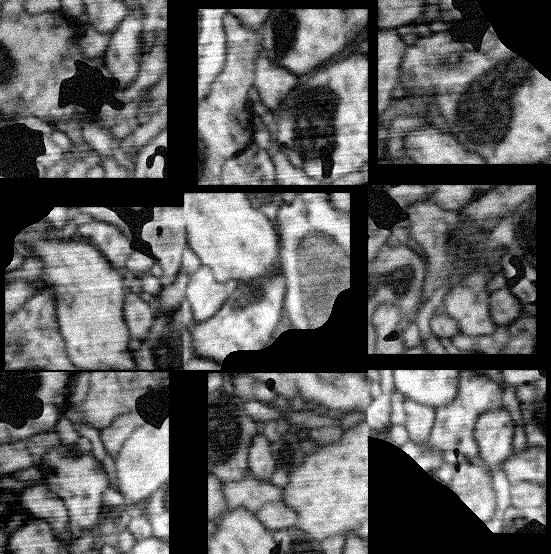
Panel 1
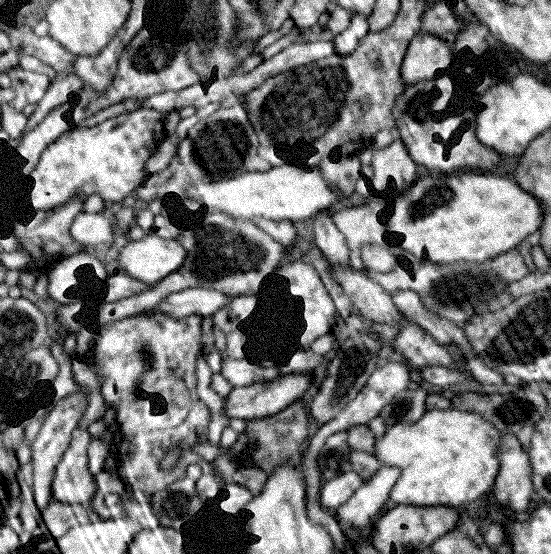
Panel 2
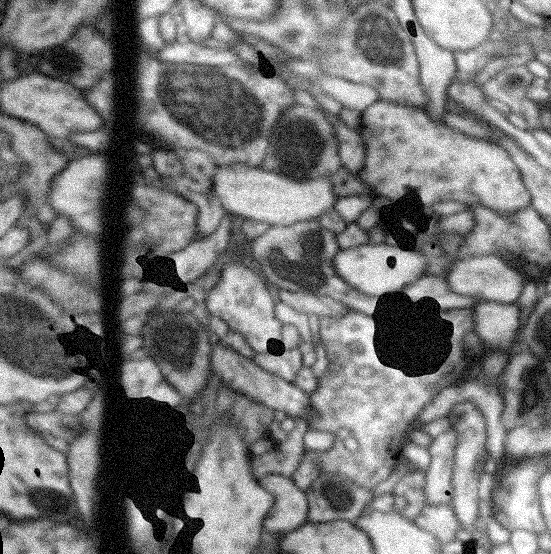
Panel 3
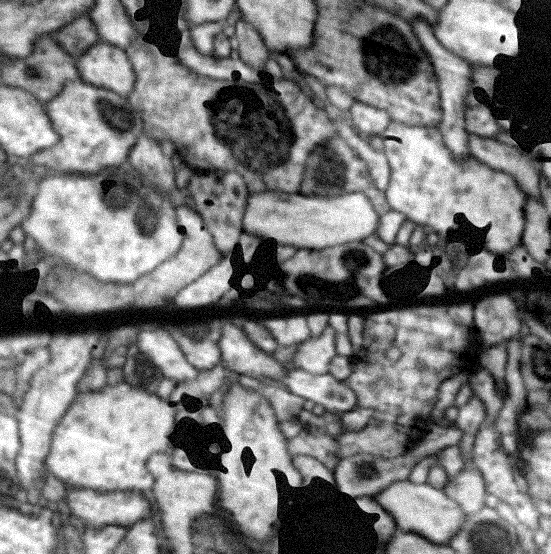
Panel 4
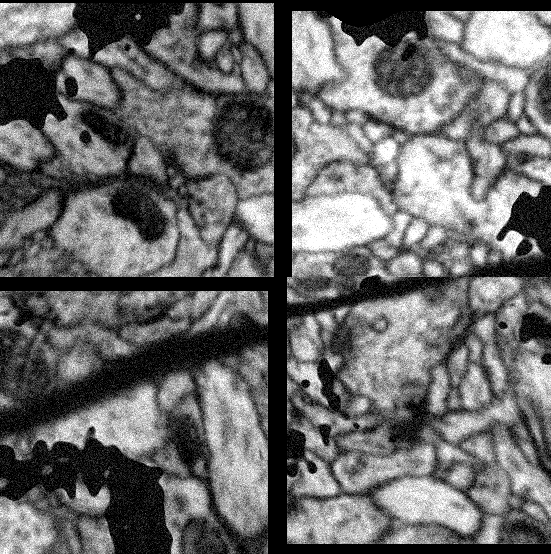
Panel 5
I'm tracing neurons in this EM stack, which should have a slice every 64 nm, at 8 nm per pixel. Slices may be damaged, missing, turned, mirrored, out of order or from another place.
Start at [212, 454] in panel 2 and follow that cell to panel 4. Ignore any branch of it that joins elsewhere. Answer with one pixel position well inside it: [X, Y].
[355, 421]

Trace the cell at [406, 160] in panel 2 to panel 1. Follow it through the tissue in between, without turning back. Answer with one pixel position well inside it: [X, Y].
[275, 83]

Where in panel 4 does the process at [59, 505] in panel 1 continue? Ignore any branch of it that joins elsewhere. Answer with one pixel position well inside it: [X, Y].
[452, 73]

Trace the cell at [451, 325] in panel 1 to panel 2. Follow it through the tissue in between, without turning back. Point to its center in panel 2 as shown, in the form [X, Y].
[235, 349]

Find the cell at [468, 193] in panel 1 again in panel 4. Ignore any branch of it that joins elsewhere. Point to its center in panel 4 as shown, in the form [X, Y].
[198, 254]

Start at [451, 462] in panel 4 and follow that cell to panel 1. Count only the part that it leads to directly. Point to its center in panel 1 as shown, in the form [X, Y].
[77, 173]

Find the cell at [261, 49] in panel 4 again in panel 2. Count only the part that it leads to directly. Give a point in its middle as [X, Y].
[313, 2]

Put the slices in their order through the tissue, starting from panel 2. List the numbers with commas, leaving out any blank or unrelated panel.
2, 3, 4, 5, 1

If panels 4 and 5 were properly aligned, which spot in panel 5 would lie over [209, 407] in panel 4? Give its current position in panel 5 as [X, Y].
[189, 390]

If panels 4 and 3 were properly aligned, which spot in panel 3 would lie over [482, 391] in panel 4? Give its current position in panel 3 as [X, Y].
[464, 417]

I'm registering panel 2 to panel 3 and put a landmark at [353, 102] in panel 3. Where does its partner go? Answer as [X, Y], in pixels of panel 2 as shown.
[178, 107]

